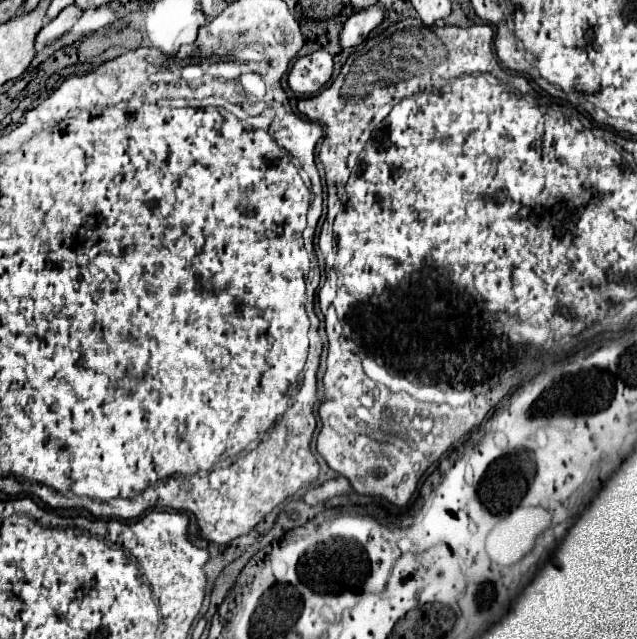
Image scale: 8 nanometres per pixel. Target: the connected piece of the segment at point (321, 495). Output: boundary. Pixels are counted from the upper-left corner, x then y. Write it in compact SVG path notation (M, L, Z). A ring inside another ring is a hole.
M335 477L335 479L329 479L321 485L315 485L311 489L307 489L307 493L303 495L303 501L309 503L309 505L317 505L321 501L327 501L331 497L337 497L337 495L343 495L351 489L349 481L345 477Z

